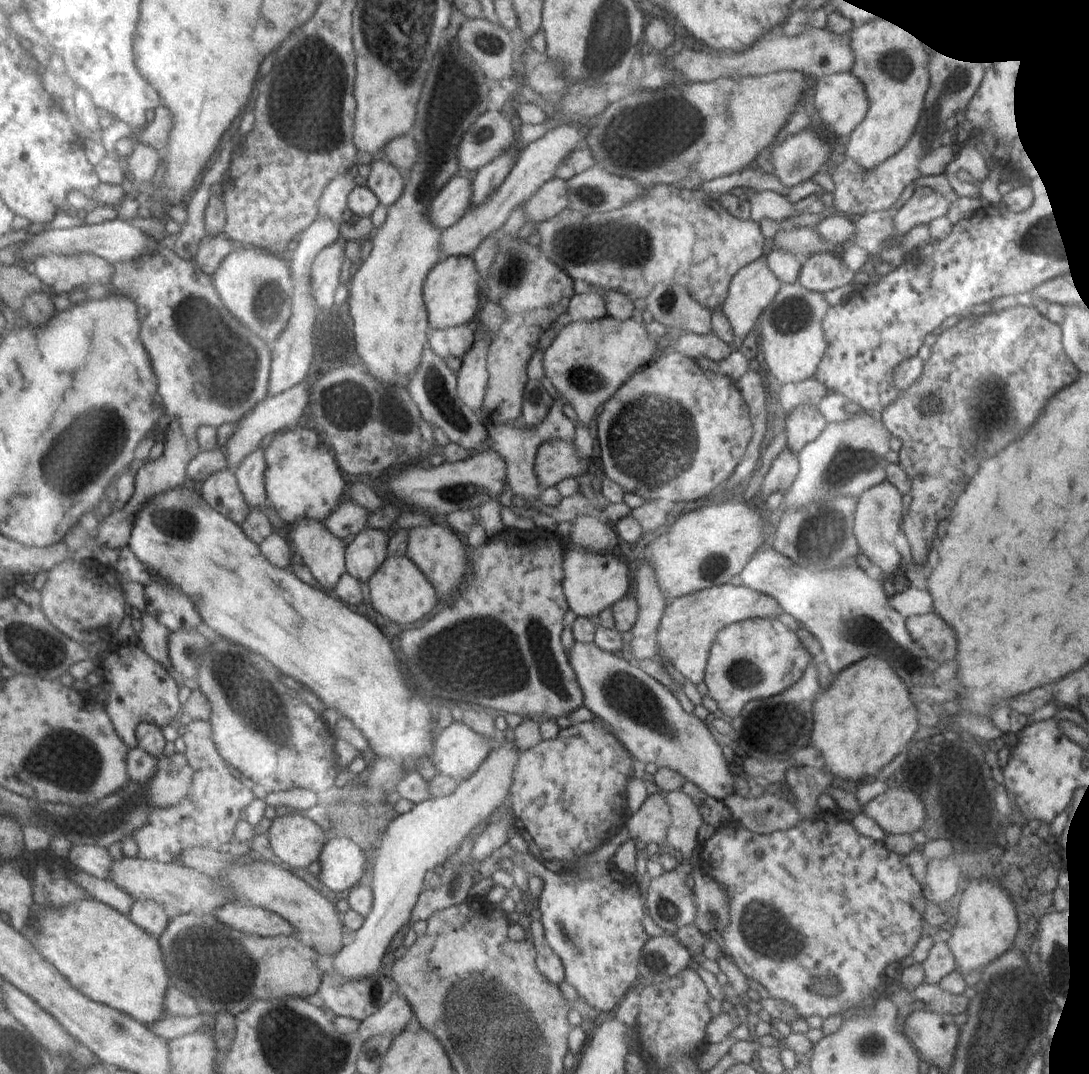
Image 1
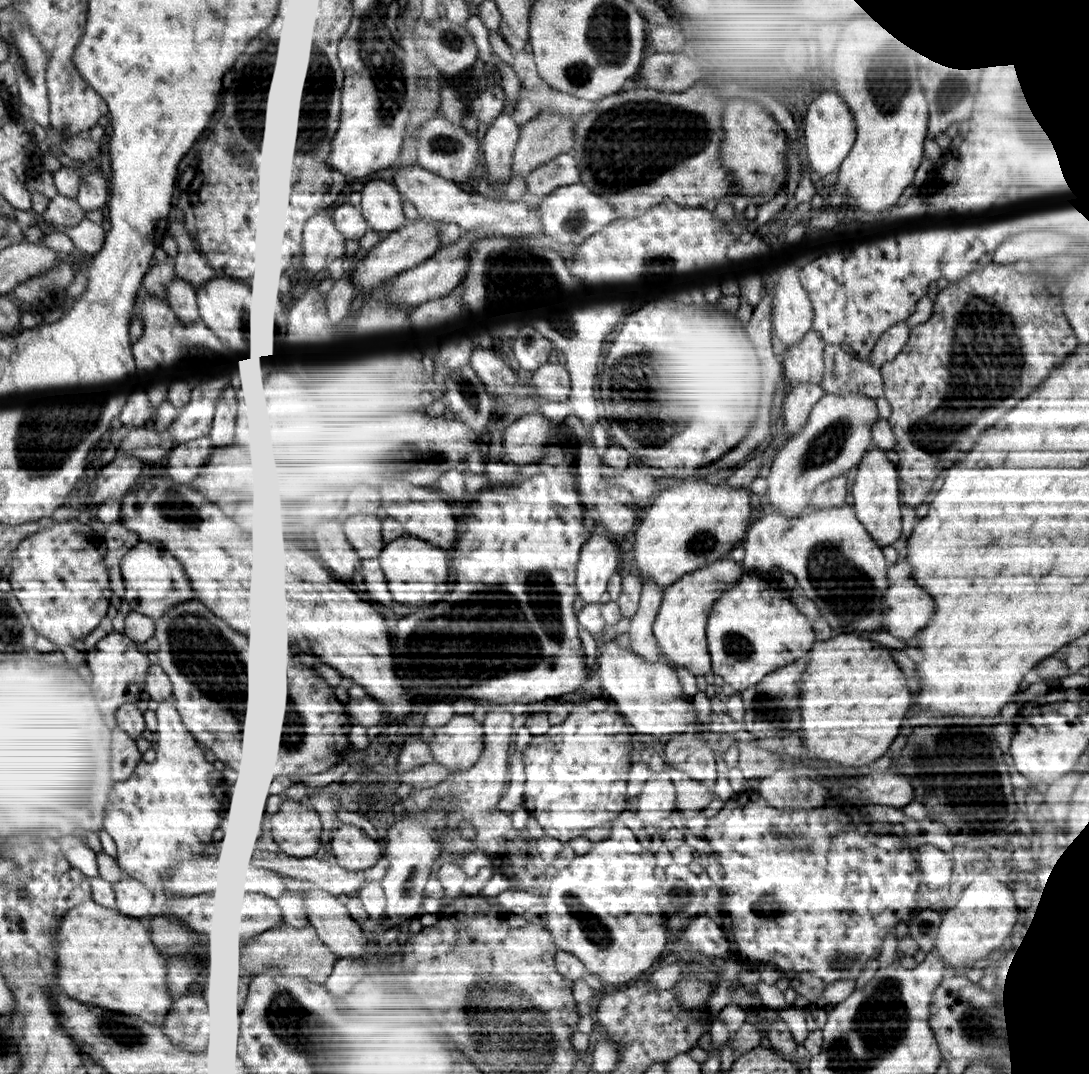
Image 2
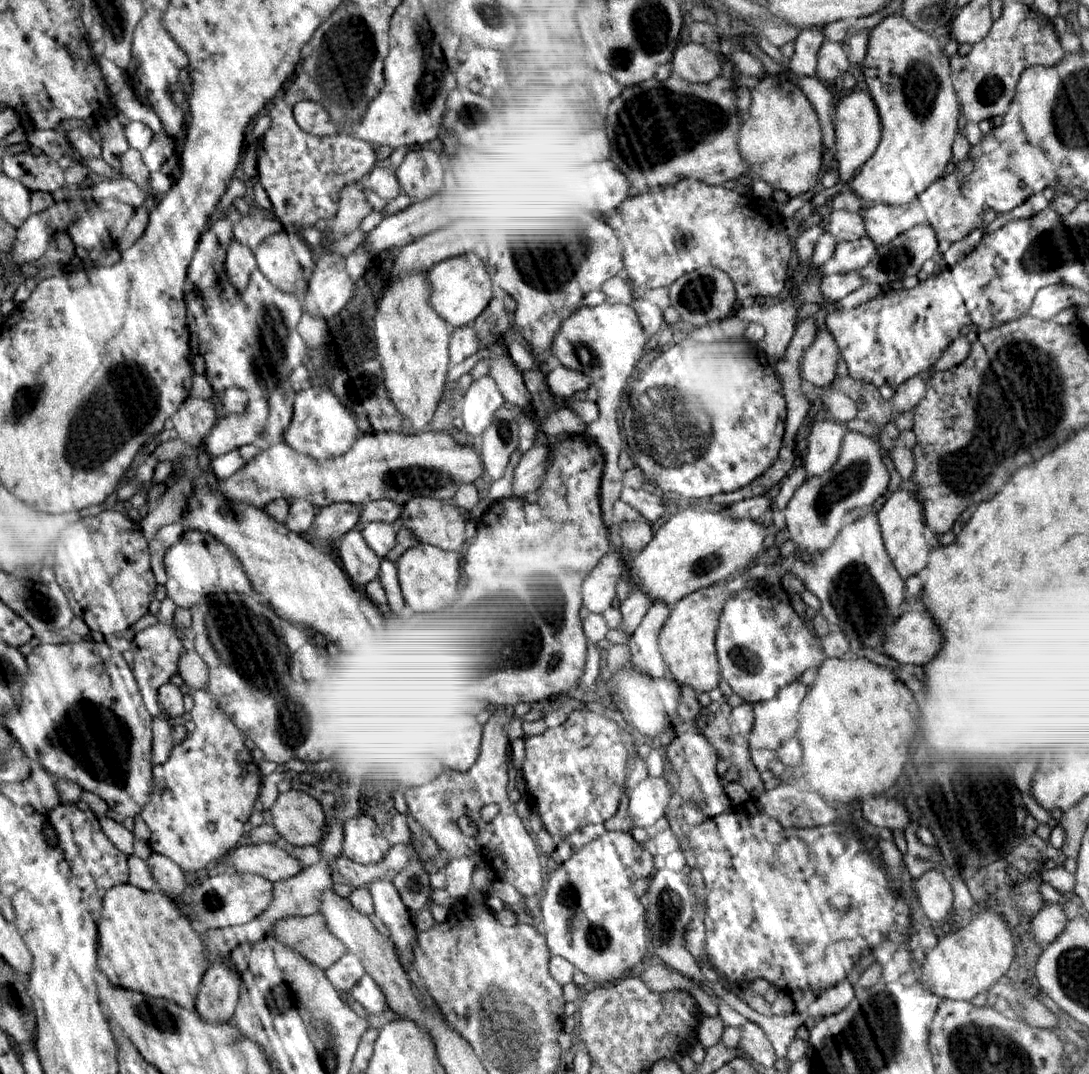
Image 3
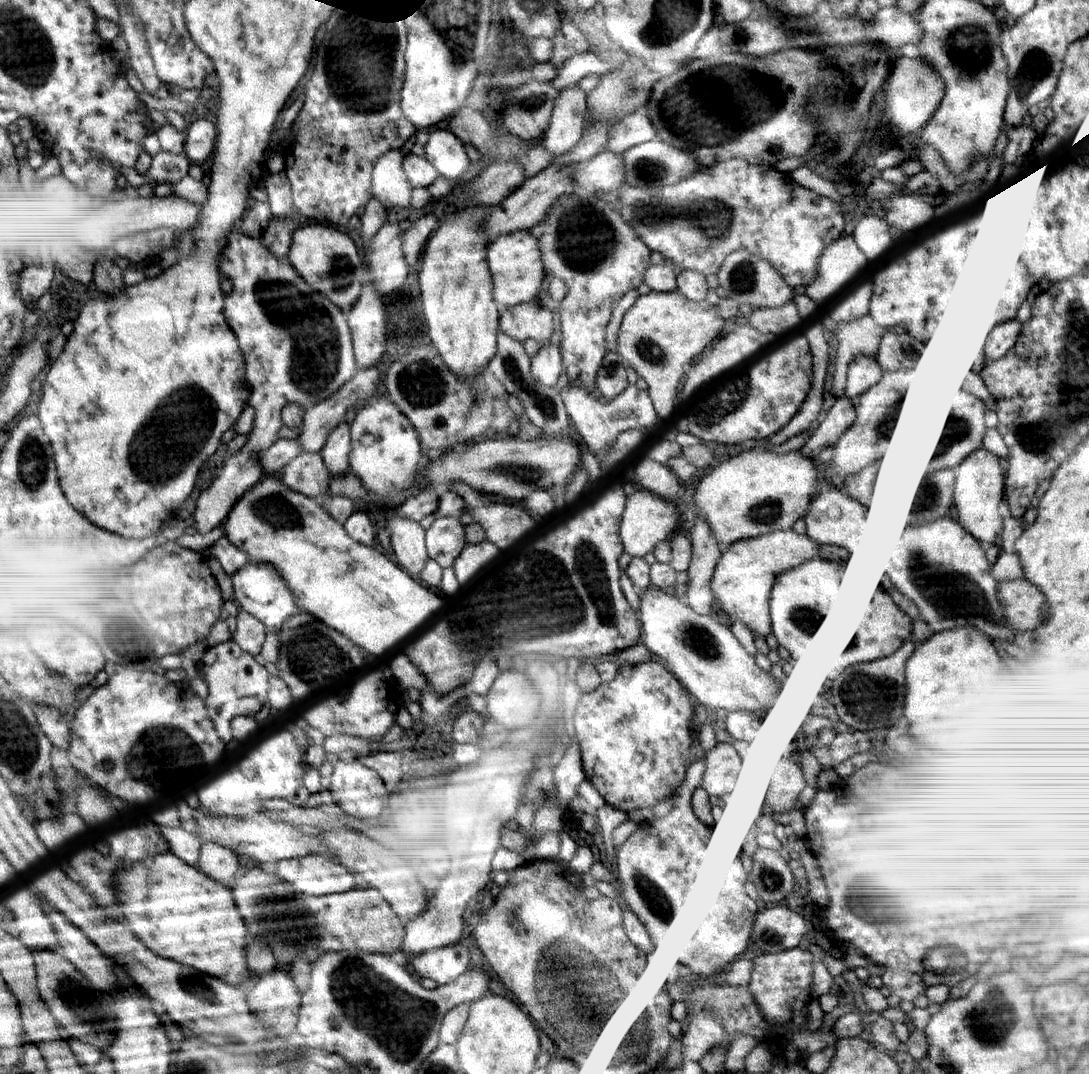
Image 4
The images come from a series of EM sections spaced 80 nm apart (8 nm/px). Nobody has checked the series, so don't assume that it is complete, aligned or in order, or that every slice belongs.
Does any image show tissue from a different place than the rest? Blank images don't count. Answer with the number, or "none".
none

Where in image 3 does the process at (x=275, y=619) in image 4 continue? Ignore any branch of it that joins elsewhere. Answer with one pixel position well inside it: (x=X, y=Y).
(x=198, y=565)

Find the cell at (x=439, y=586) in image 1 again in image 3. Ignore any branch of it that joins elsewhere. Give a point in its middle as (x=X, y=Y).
(x=437, y=524)

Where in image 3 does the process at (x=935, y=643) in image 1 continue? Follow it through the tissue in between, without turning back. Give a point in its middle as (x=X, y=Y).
(x=915, y=639)

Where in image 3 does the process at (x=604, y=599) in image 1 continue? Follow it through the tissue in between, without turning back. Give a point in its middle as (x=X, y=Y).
(x=598, y=590)

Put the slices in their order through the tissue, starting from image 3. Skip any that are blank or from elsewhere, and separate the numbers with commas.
3, 2, 4, 1

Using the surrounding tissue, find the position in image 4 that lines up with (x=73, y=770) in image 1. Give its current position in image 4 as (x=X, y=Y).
(x=169, y=769)

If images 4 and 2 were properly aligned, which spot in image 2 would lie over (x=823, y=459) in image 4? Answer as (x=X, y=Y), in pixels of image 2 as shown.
(x=763, y=481)

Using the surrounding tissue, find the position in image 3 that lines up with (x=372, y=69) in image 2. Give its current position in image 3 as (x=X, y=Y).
(x=420, y=45)

